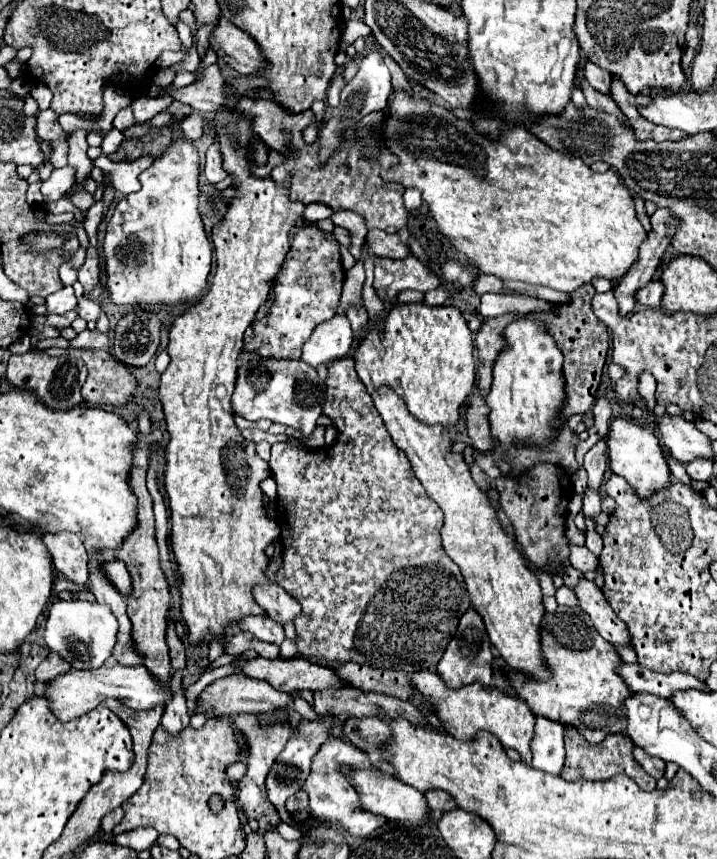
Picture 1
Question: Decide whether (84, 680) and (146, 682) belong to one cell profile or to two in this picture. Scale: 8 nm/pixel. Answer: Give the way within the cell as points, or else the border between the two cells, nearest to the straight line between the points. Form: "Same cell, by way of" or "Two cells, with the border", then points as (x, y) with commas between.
Same cell, by way of (112, 689), (140, 689)

